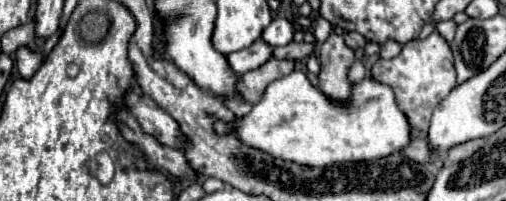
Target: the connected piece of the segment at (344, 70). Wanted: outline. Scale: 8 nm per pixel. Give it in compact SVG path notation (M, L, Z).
M331 32L325 44L321 44L319 60L321 60L321 72L319 72L317 88L332 100L348 102L351 97L348 88L352 89L353 83L347 76L351 64L355 62L355 54L351 48L345 46L343 36Z

